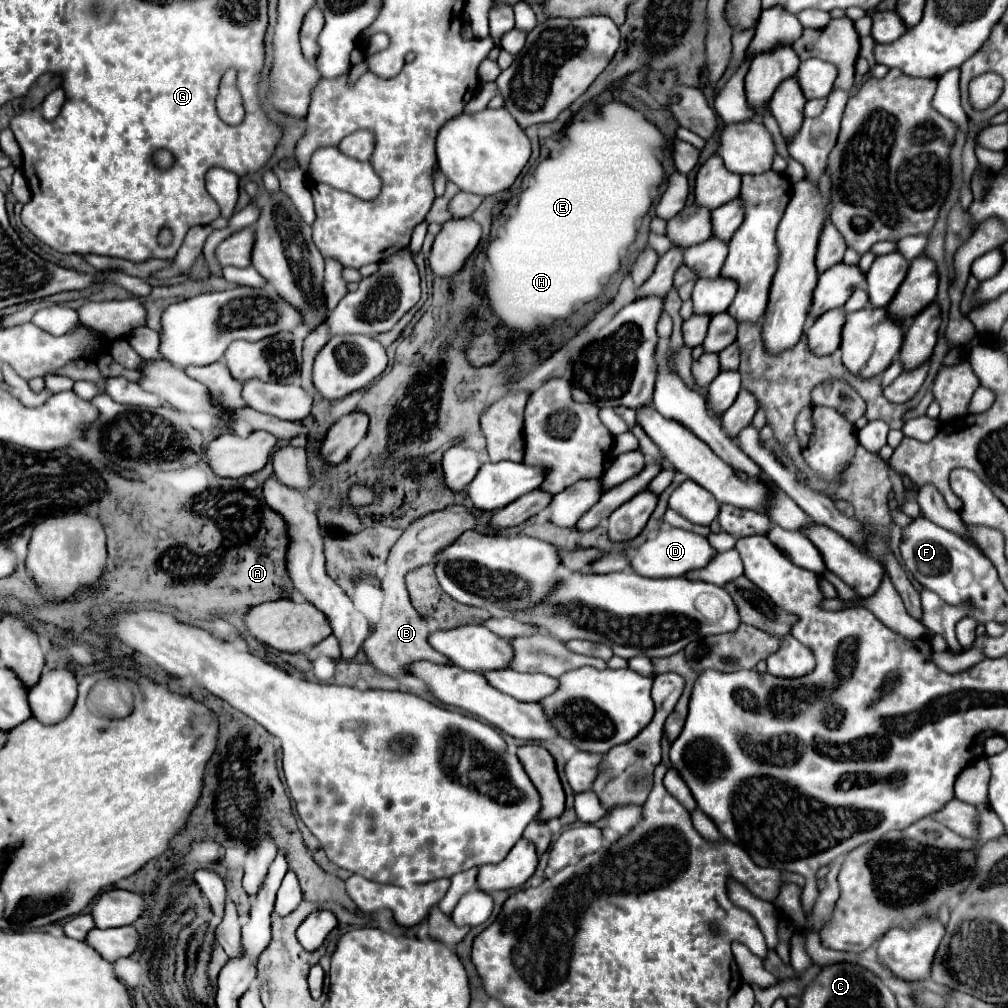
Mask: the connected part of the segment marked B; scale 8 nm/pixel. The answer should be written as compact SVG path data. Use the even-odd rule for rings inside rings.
M448 506L440 512L432 512L420 520L412 522L404 530L400 540L394 544L394 548L390 550L390 556L386 562L386 574L380 578L380 588L384 594L382 614L380 614L376 628L372 630L372 634L362 644L362 650L366 652L368 660L384 674L410 676L408 666L414 662L420 662L420 660L428 660L428 662L436 662L436 664L452 664L444 654L436 652L428 644L428 636L430 636L428 620L424 620L412 608L406 586L404 586L404 574L410 572L412 568L428 564L430 558L434 558L442 548L446 548L446 544L452 544L462 532L466 532L474 526L476 526L476 518L464 506Z

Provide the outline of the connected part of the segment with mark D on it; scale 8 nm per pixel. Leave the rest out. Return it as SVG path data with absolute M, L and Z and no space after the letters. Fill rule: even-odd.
M662 528L654 538L646 540L638 548L636 556L632 556L630 560L630 566L632 570L636 570L636 574L646 578L670 578L670 576L684 576L692 570L706 568L712 556L716 556L716 550L708 542L708 538L682 528Z

